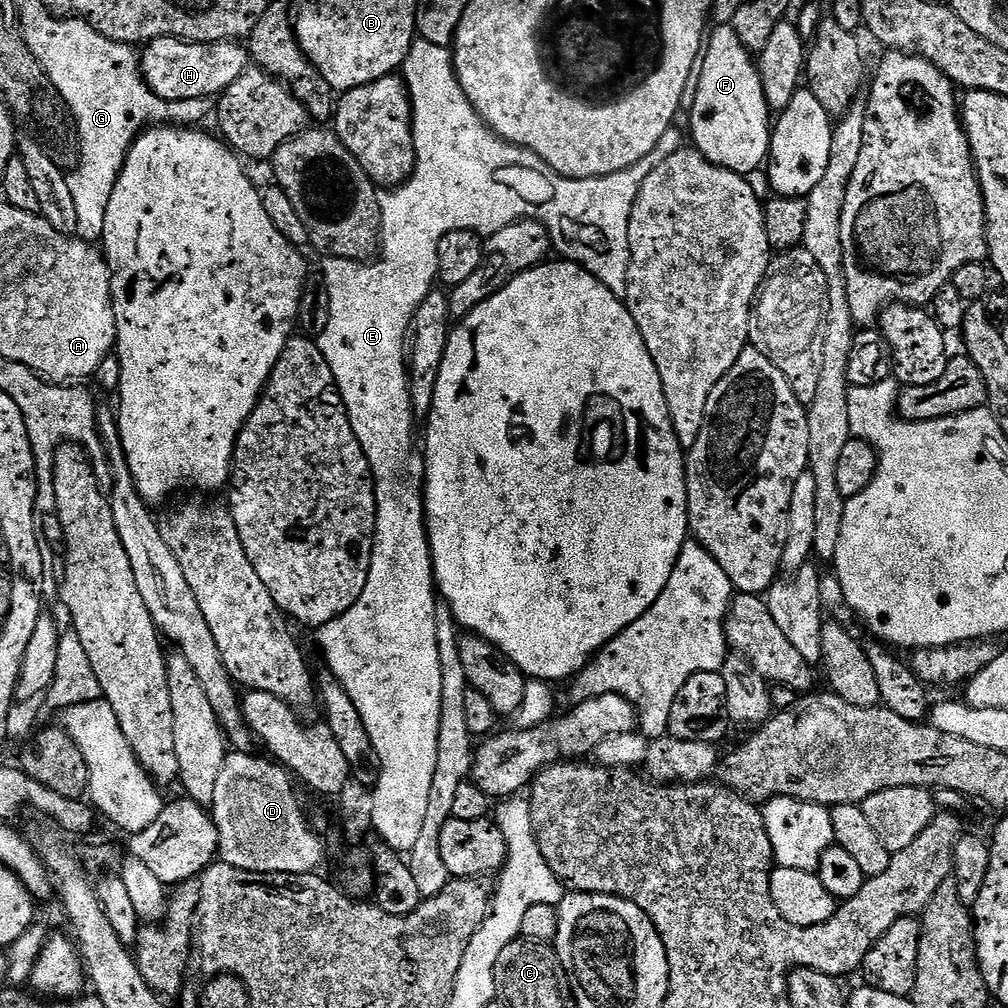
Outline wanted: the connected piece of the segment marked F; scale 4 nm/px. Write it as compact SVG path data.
M731 23L713 27L703 49L705 61L697 97L690 111L692 140L697 152L731 172L745 174L767 161L770 147L770 109L753 53L742 46Z

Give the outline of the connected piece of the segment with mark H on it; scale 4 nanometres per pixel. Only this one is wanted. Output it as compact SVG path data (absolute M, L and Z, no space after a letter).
M163 36L147 41L143 51L139 53L140 74L151 92L163 100L208 100L219 97L250 67L247 47L235 40L195 44L189 40L179 40L177 36Z

